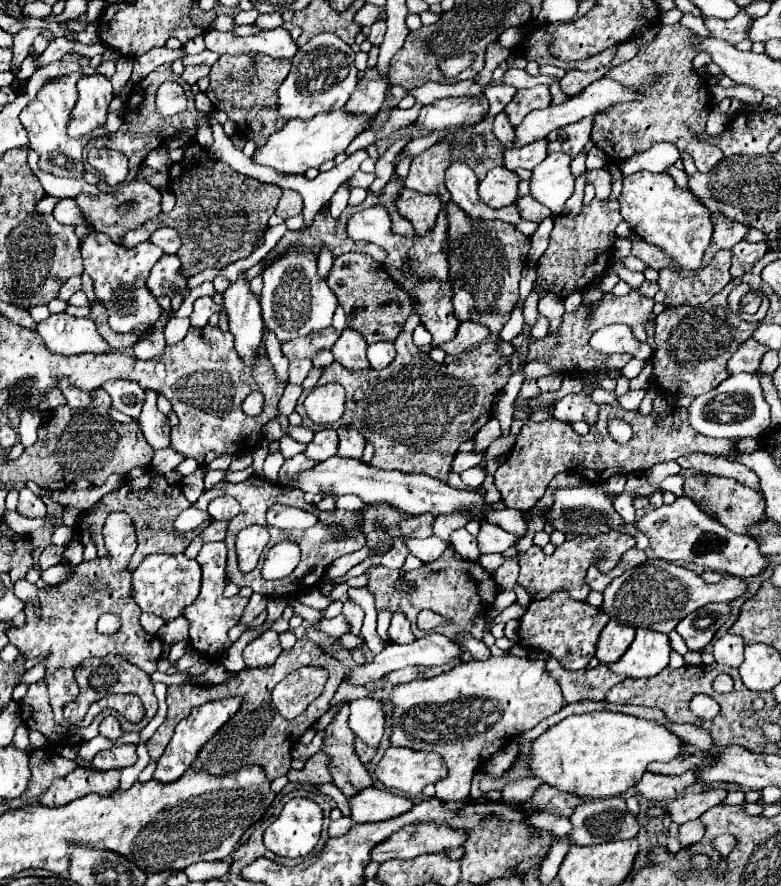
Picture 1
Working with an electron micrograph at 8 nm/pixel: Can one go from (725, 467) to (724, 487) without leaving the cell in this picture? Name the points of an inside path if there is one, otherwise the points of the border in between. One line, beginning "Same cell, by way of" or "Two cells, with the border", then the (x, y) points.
Two cells, with the border (697, 474), (721, 475), (722, 477), (734, 478), (735, 480), (741, 482), (741, 484), (744, 484), (745, 486), (752, 488), (753, 490), (760, 491)

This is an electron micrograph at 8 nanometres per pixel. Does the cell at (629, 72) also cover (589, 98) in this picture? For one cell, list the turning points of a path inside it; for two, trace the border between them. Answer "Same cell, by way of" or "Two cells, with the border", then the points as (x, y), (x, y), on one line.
Two cells, with the border (593, 118), (595, 114), (606, 111), (607, 108), (615, 104), (640, 100), (638, 89), (628, 87), (621, 84), (618, 80), (606, 77)

